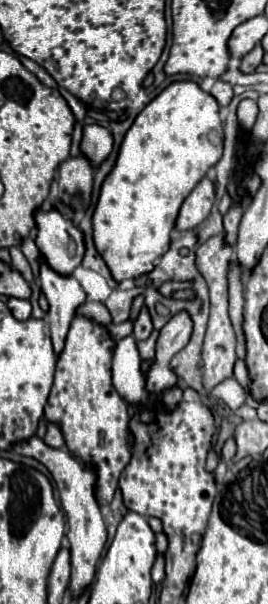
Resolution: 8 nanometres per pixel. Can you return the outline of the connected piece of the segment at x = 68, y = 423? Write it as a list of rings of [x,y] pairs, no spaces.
[[[77,315],[71,321],[65,349],[59,355],[55,383],[45,407],[45,419],[61,427],[67,449],[79,459],[93,463],[97,469],[97,499],[101,505],[111,503],[113,493],[119,485],[123,469],[131,461],[127,445],[129,411],[127,403],[119,397],[111,383],[111,355],[115,341],[109,331],[91,321],[89,317]]]

